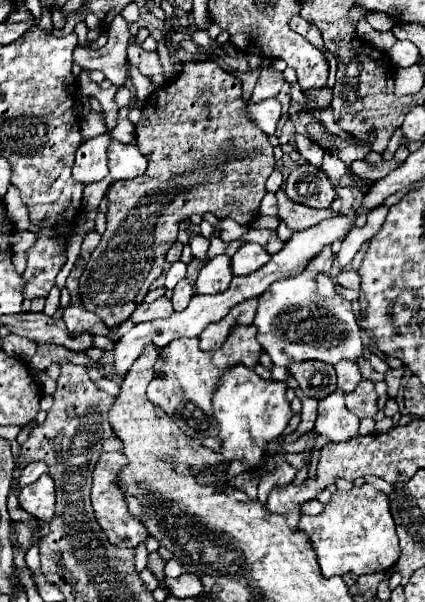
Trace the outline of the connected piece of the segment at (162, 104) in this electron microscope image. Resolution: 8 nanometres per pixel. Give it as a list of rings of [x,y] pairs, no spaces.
[[[205,60],[205,62],[197,62],[197,64],[185,64],[181,76],[173,82],[169,82],[167,86],[159,88],[157,92],[153,92],[145,106],[143,106],[143,116],[139,120],[139,124],[135,126],[135,138],[137,138],[137,146],[141,148],[143,154],[147,154],[149,158],[149,168],[143,176],[139,178],[133,178],[133,180],[119,180],[119,182],[113,182],[111,188],[109,188],[109,194],[107,194],[107,200],[109,200],[109,212],[107,212],[107,232],[101,236],[101,242],[99,246],[95,248],[95,252],[91,254],[87,266],[85,266],[85,272],[79,280],[79,296],[83,300],[83,306],[87,310],[91,310],[93,314],[101,316],[101,320],[107,324],[107,328],[115,328],[119,324],[123,324],[125,320],[131,318],[133,310],[137,308],[139,302],[143,302],[145,294],[149,292],[149,286],[161,276],[163,268],[165,268],[165,256],[167,256],[167,250],[177,242],[177,232],[179,232],[179,224],[189,220],[193,214],[205,214],[205,212],[211,212],[213,216],[217,218],[231,218],[235,220],[237,224],[249,224],[253,218],[259,216],[259,204],[263,200],[263,196],[267,194],[267,188],[265,188],[265,182],[267,178],[271,176],[273,172],[273,166],[275,166],[275,158],[273,158],[273,146],[269,144],[269,136],[259,130],[259,126],[243,112],[243,108],[247,108],[247,102],[243,100],[243,92],[241,92],[241,82],[219,68],[219,64],[215,60]]]

